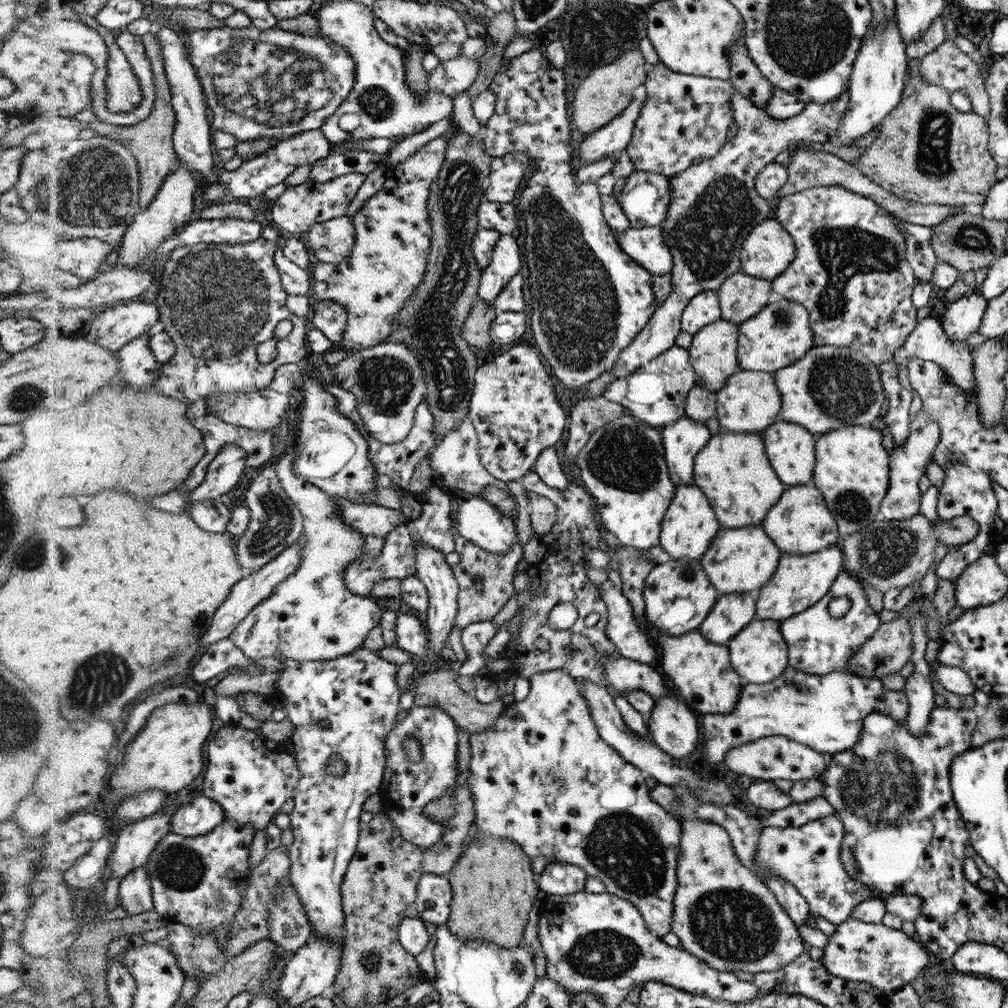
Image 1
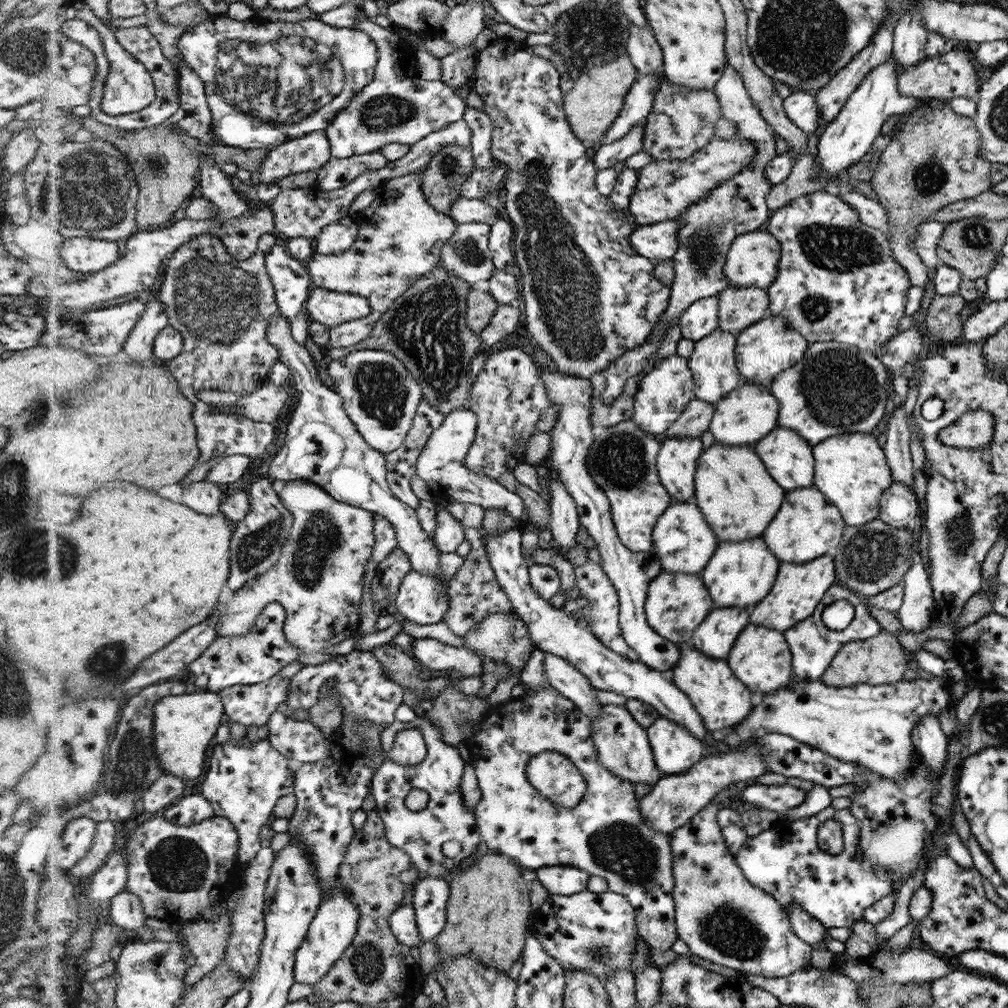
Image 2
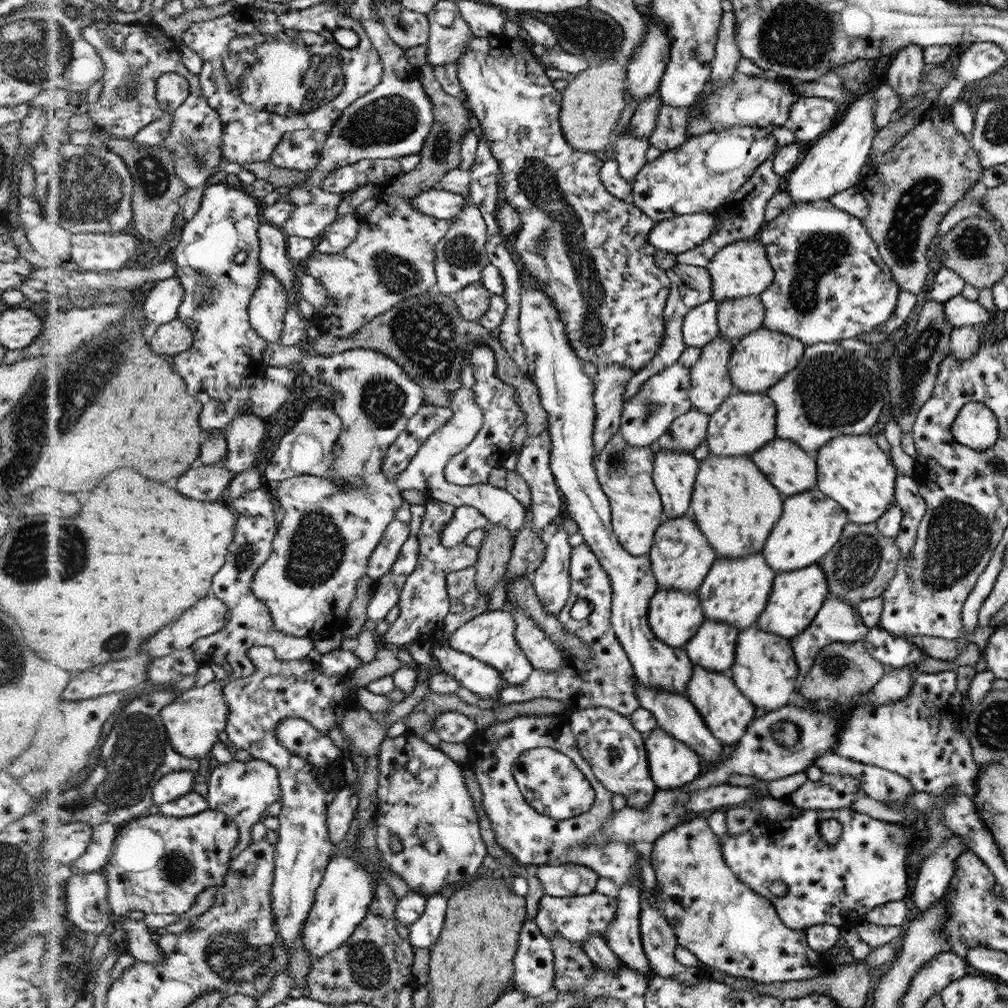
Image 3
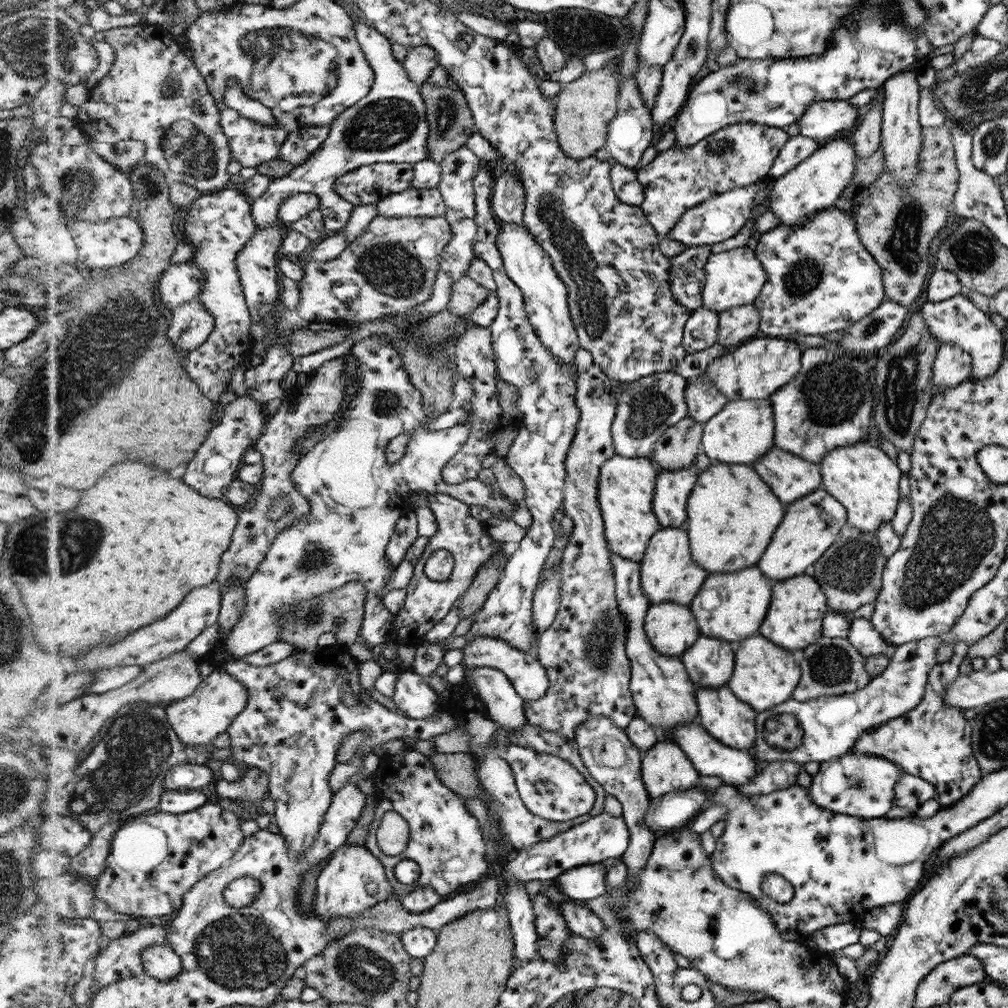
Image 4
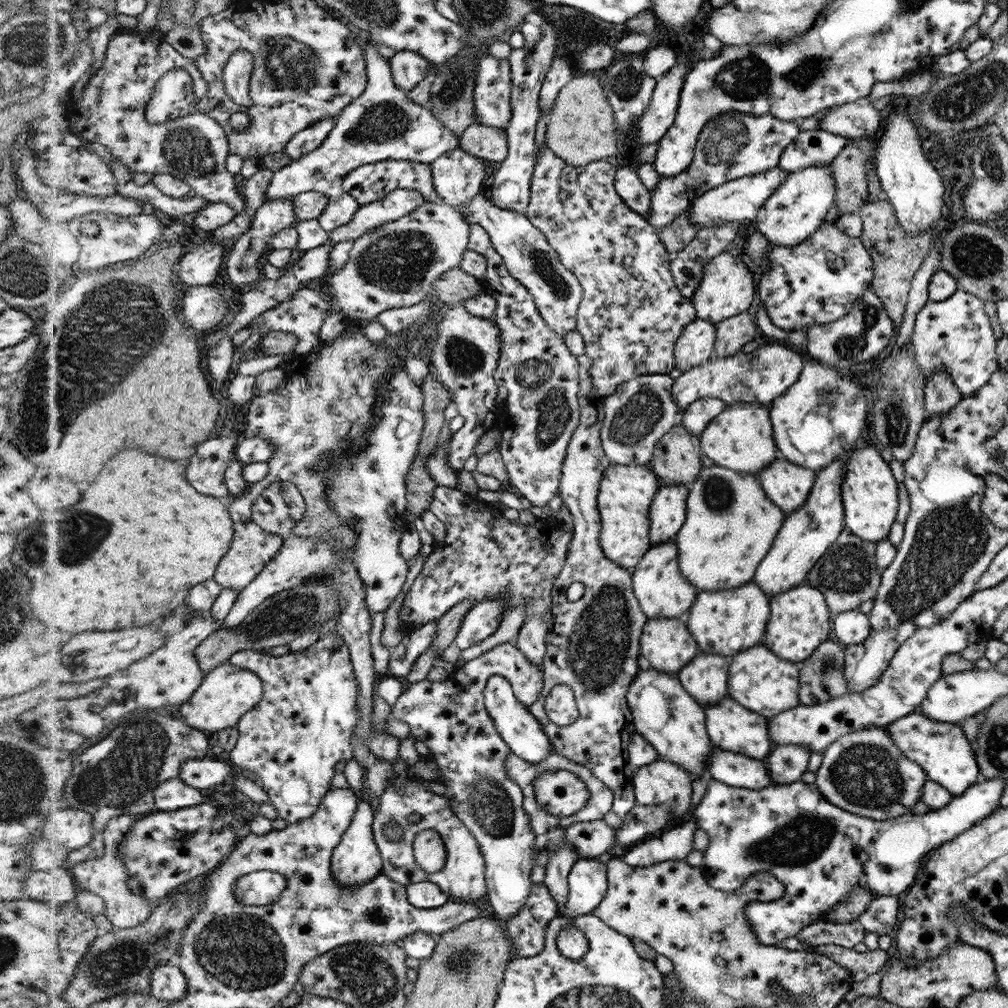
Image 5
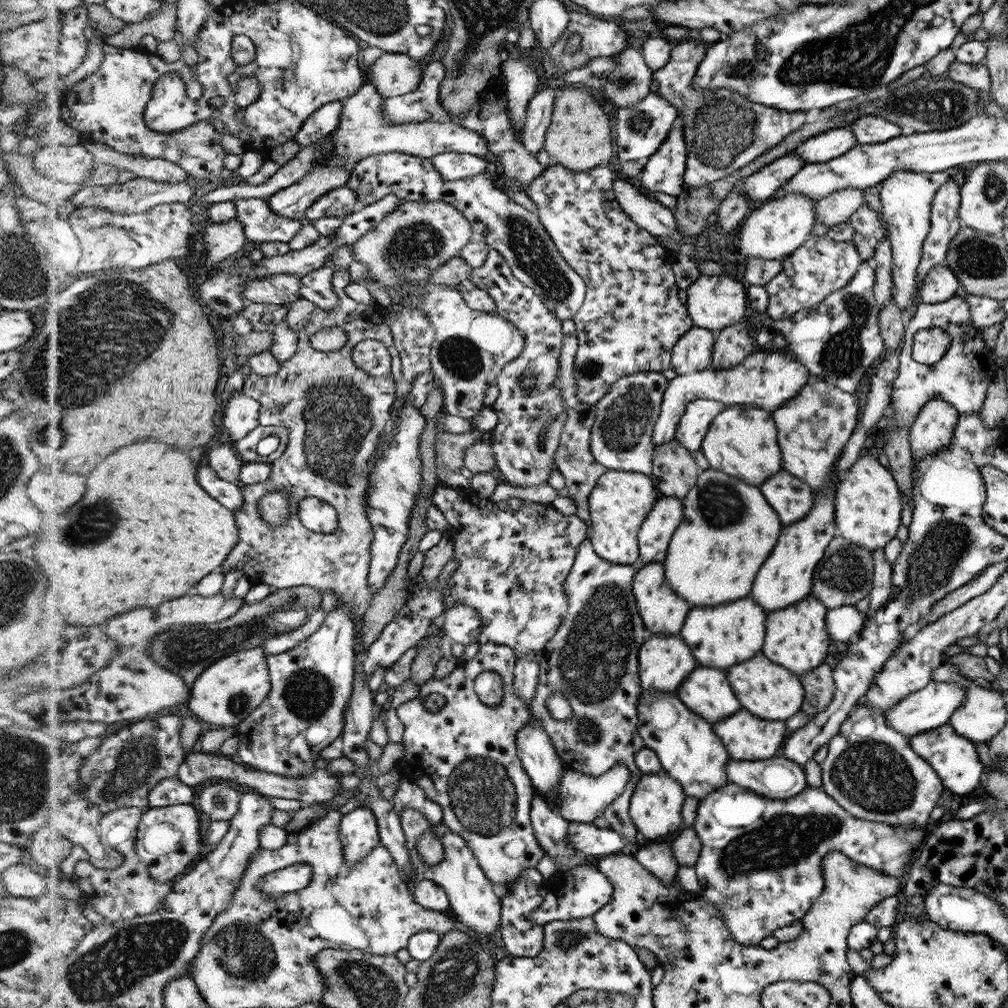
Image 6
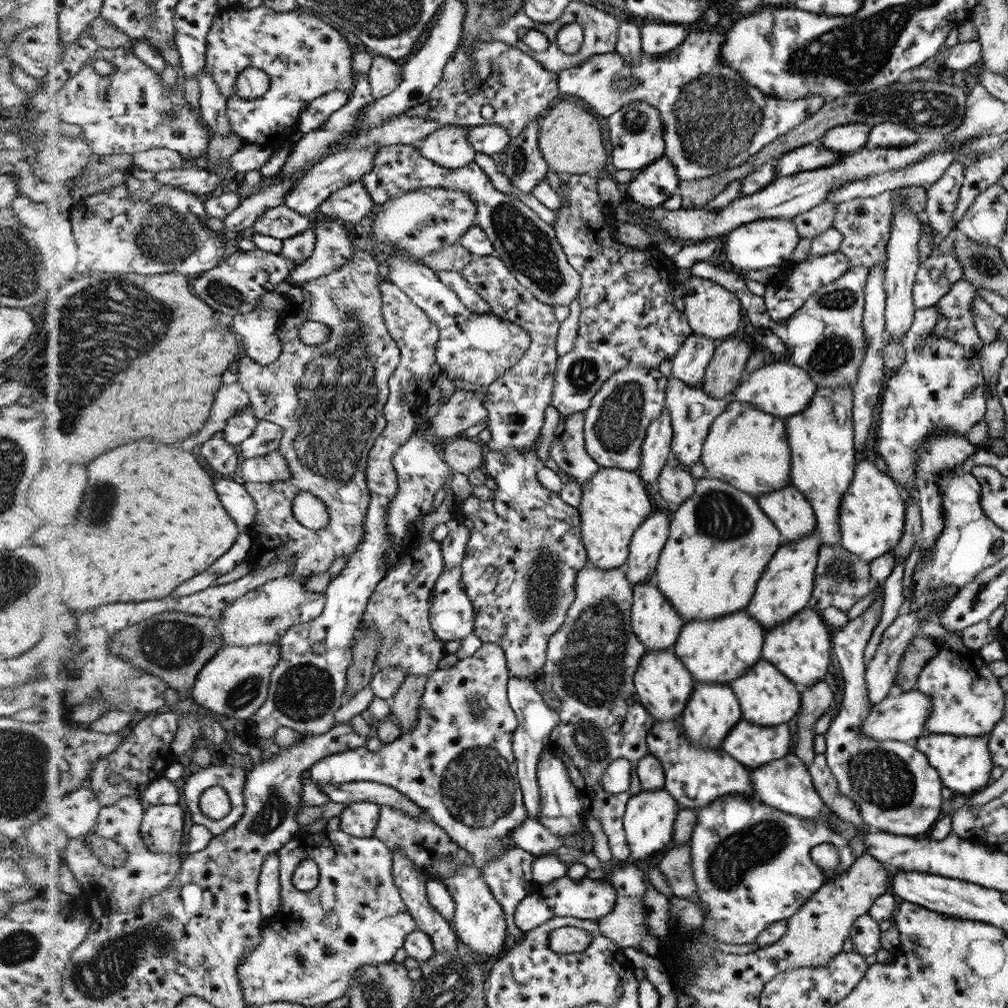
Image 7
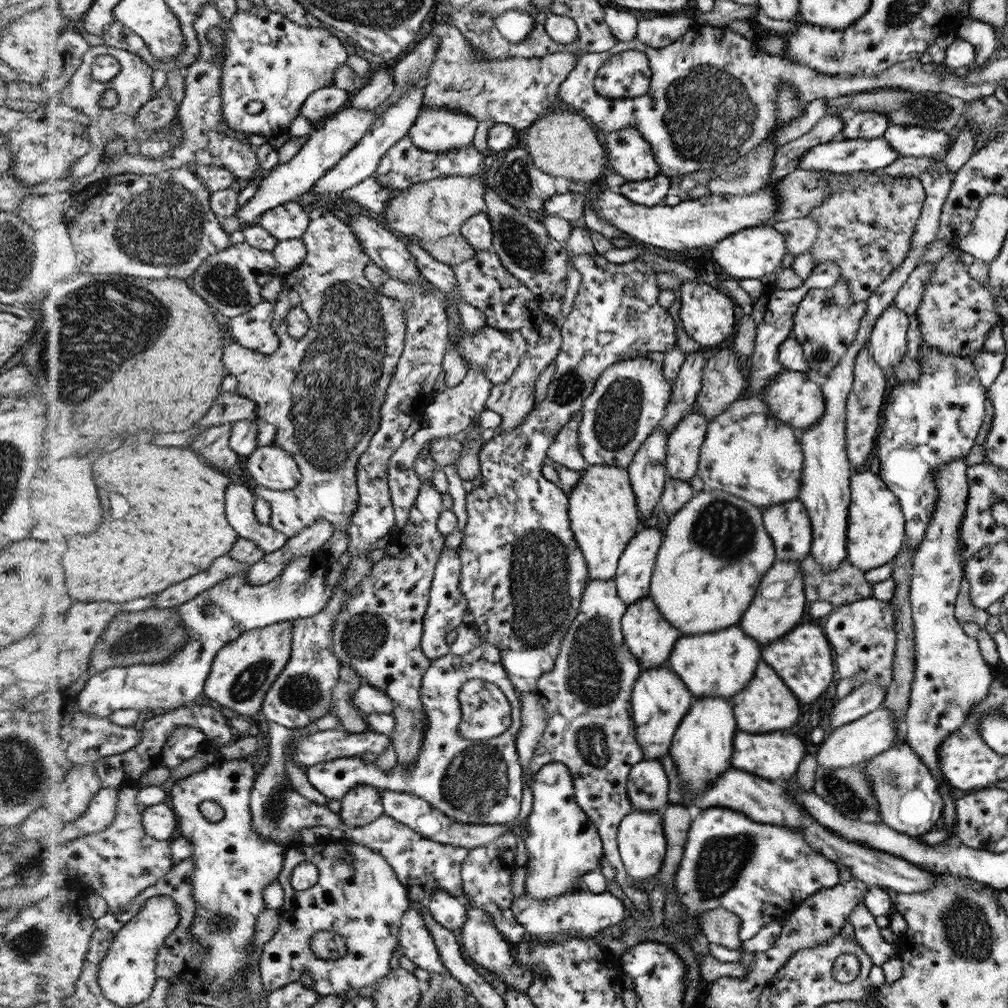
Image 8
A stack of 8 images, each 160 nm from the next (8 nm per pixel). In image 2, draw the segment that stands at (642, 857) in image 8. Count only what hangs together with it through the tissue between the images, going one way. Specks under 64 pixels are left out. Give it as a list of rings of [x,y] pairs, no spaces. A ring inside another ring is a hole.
[[[660,716],[646,729],[663,776],[686,773],[702,758],[702,741],[684,725]]]

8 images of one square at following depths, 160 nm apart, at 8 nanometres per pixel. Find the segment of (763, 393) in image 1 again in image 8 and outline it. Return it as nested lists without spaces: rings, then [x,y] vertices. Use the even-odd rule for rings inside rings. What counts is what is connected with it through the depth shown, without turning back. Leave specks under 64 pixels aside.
[[[746,396],[710,422],[696,475],[708,489],[726,491],[766,508],[799,498],[805,464],[799,431],[775,418],[763,400]]]

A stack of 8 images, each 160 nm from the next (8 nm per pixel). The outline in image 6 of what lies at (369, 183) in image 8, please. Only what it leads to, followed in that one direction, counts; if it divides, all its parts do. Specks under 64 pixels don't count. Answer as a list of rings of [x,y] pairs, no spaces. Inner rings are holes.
[[[347,186],[330,190],[328,194],[322,194],[314,201],[306,214],[307,218],[319,222],[330,217],[342,217],[355,212],[361,205],[356,193]]]

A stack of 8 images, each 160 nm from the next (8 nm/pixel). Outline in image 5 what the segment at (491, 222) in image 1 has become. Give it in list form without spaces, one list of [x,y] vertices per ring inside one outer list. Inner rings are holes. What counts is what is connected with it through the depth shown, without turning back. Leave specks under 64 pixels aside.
[[[397,189],[380,201],[361,205],[352,220],[329,232],[329,245],[352,241],[362,237],[368,230],[377,226],[394,222],[422,206],[425,200],[416,190]]]

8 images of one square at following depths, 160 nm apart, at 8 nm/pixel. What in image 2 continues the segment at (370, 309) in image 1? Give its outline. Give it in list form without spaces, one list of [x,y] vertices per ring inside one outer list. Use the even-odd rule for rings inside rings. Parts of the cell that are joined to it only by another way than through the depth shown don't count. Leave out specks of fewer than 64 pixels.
[[[425,165],[419,171],[384,182],[376,188],[374,201],[367,206],[366,211],[362,210],[350,215],[350,218],[359,224],[359,233],[354,244],[348,250],[340,254],[315,253],[305,264],[308,274],[311,275],[312,288],[325,288],[332,292],[356,295],[365,298],[369,305],[370,312],[364,318],[349,320],[329,328],[329,346],[344,348],[366,340],[380,317],[384,313],[390,312],[394,302],[406,293],[416,281],[422,280],[426,274],[438,268],[441,260],[441,248],[445,241],[455,233],[456,224],[449,215],[444,215],[436,210],[422,194],[420,185],[424,167]]]

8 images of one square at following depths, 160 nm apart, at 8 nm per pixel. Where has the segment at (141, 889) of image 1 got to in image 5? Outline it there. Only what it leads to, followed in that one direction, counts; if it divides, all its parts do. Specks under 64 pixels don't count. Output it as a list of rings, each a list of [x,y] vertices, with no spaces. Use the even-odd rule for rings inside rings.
[[[178,961],[164,963],[152,975],[153,994],[166,1002],[180,1002],[189,992],[189,977]]]

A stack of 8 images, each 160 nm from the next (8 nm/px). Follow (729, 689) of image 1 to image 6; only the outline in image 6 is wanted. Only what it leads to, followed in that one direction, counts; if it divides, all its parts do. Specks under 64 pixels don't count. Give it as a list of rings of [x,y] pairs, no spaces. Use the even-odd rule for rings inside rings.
[[[744,708],[714,724],[714,730],[727,747],[732,759],[747,761],[762,761],[774,757],[789,735],[785,721],[758,718]]]

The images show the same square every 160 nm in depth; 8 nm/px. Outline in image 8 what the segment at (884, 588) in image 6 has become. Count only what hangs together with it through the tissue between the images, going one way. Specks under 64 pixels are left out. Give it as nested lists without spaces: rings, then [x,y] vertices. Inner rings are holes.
[[[908,743],[893,744],[890,749],[858,767],[862,767],[871,782],[871,791],[878,801],[881,822],[886,826],[911,837],[920,837],[939,825],[944,815],[943,793],[927,763]]]

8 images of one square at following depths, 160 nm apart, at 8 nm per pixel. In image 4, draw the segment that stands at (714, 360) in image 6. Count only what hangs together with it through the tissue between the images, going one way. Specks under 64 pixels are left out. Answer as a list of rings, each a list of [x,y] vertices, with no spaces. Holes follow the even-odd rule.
[[[752,305],[737,306],[734,309],[726,309],[719,315],[718,344],[740,344],[754,336],[754,332],[760,328],[762,315]]]

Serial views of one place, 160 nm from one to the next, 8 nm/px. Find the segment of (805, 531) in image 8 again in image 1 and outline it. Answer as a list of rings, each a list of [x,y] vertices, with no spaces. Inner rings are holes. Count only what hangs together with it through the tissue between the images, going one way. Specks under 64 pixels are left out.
[[[776,422],[764,432],[764,444],[768,446],[768,458],[778,478],[784,478],[787,486],[808,485],[815,472],[814,444],[816,438],[806,427],[792,422]]]

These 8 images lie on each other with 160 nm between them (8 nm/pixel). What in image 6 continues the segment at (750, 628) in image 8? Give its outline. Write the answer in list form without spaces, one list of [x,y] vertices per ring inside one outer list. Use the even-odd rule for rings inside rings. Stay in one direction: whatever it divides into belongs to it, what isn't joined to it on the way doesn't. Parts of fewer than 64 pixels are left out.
[[[824,489],[823,493],[814,493],[814,499],[814,506],[806,518],[784,527],[784,538],[780,538],[780,546],[775,546],[776,554],[767,558],[768,566],[764,566],[760,578],[756,578],[756,590],[752,590],[750,596],[756,598],[764,610],[786,609],[811,594],[815,569],[838,531],[835,526],[835,494]]]

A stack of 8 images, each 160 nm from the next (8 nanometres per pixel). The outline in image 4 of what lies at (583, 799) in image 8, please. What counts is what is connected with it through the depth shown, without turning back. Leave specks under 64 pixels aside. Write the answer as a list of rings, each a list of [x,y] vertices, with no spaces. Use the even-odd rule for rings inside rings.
[[[596,363],[578,374],[578,393],[575,398],[582,416],[579,420],[578,432],[568,451],[566,468],[568,478],[564,489],[564,512],[574,522],[572,536],[567,540],[561,558],[561,599],[558,614],[554,622],[540,636],[537,644],[536,657],[547,670],[549,688],[542,698],[535,701],[525,701],[525,717],[527,722],[560,734],[575,746],[575,734],[578,726],[592,717],[610,717],[616,726],[626,729],[632,720],[638,716],[634,695],[631,691],[631,660],[625,651],[626,629],[625,618],[618,610],[615,597],[615,578],[610,560],[610,547],[607,543],[606,527],[603,513],[599,507],[599,478],[602,467],[615,454],[614,439],[611,427],[614,425],[615,414],[618,412],[619,397],[626,391],[626,384],[612,380],[610,376]]]

